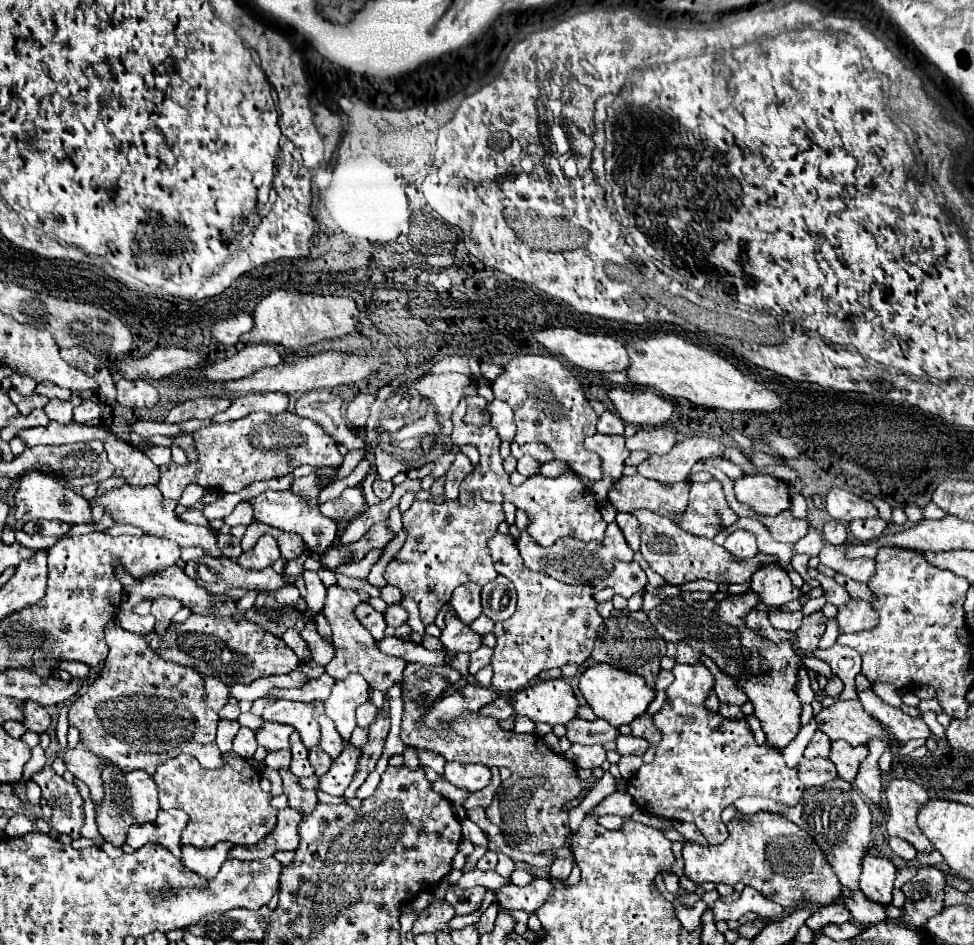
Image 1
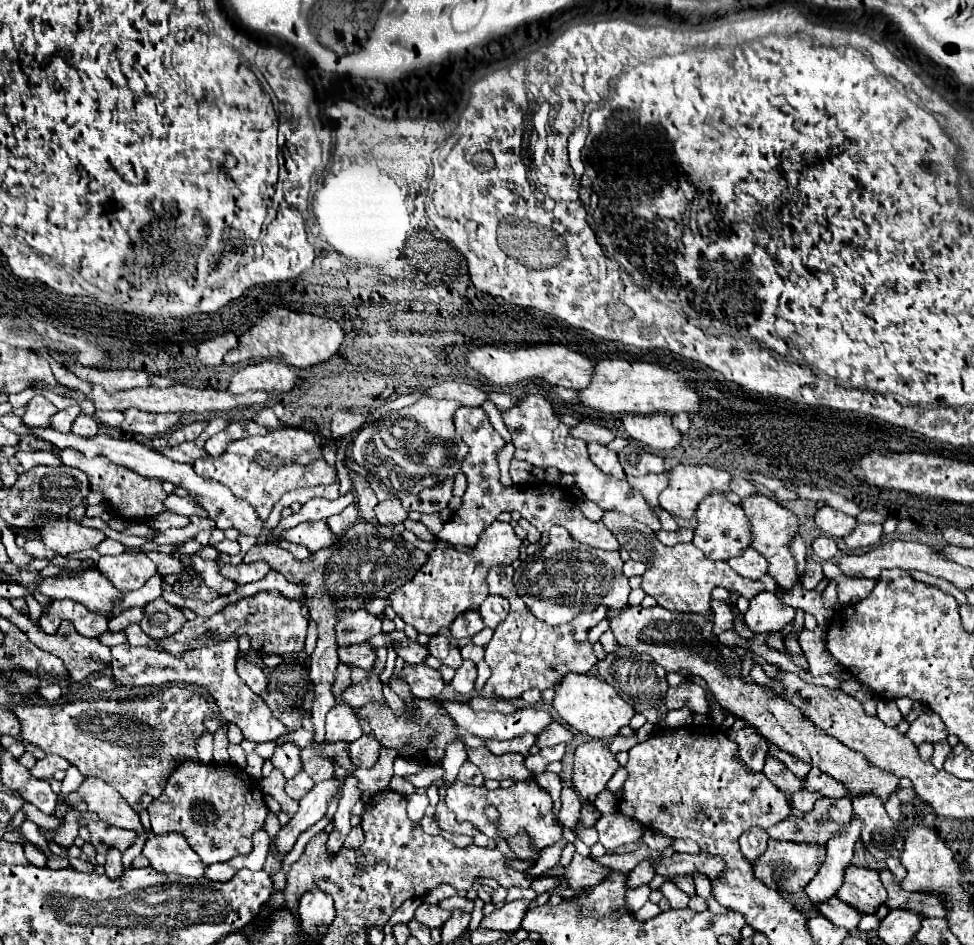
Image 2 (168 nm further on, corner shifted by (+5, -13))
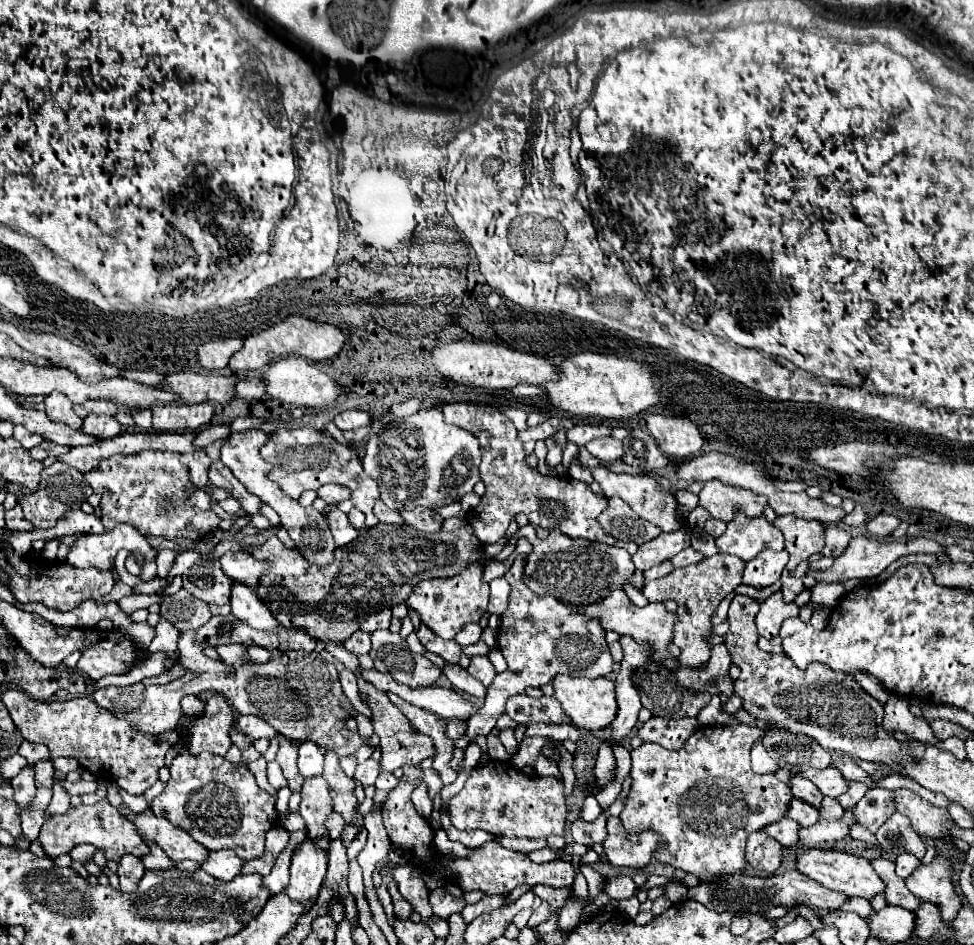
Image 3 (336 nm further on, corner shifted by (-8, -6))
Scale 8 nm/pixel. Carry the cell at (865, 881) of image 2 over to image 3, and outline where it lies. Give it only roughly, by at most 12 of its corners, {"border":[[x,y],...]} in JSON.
{"border":[[801,851],[797,871],[849,897],[887,885],[871,861],[839,851]]}

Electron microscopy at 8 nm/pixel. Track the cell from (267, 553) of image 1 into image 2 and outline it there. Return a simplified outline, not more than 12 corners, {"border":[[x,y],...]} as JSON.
{"border":[[266,562],[224,564],[220,574],[240,586],[258,582],[268,572]]}

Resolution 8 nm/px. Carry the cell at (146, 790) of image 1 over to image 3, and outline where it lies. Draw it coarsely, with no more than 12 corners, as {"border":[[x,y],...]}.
{"border":[[107,799],[51,815],[39,841],[51,857],[91,843],[119,861],[147,843]]}

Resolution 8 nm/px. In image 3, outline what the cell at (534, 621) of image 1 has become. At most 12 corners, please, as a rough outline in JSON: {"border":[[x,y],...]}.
{"border":[[527,557],[505,579],[497,631],[507,669],[487,687],[465,739],[487,737],[511,695],[557,675],[607,677],[597,617],[537,597]]}

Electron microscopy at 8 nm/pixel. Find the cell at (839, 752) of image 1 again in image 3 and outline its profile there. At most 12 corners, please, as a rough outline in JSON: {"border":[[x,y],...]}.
{"border":[[835,767],[807,769],[823,795],[839,797],[849,789],[843,773]]}

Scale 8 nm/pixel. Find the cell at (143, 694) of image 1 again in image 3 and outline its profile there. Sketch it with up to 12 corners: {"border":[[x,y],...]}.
{"border":[[91,697],[1,699],[21,735],[137,797],[169,743]]}

